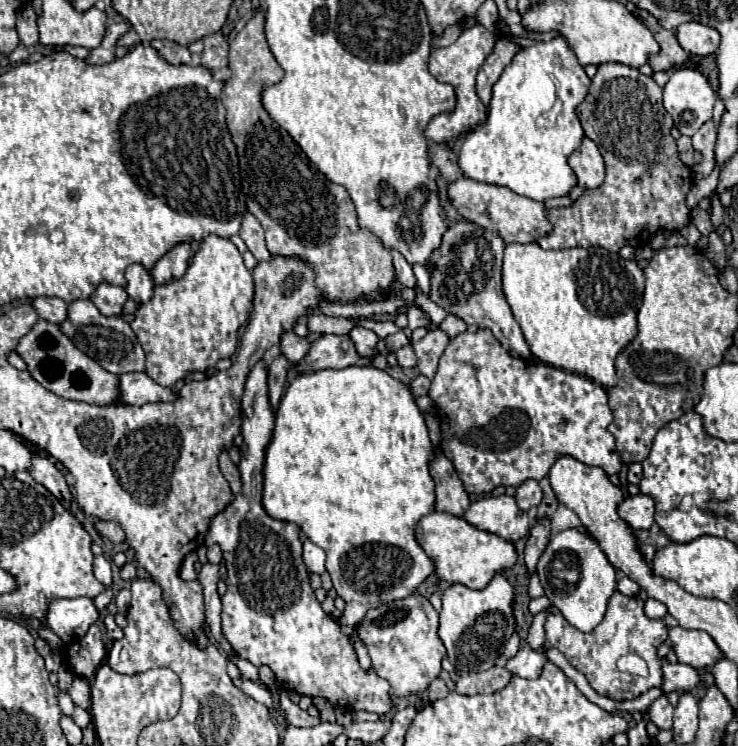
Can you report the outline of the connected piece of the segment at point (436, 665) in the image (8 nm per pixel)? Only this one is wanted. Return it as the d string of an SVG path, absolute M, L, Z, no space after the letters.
M419 593L367 611L357 633L361 633L361 641L369 651L375 673L389 681L391 697L423 693L427 691L429 683L439 677L445 645L437 637L437 627L439 613Z

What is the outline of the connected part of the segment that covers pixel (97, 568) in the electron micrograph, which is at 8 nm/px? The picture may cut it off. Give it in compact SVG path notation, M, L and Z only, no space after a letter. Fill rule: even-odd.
M101 555L101 557L95 557L95 563L93 563L93 571L95 571L95 577L105 585L109 587L112 582L112 571L107 563L107 559Z

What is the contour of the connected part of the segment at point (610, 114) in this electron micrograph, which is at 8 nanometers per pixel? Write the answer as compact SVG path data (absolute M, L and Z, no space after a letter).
M603 63L599 65L597 75L591 79L589 93L595 93L595 103L589 105L587 111L581 111L579 105L577 111L585 135L595 141L605 159L605 183L597 189L587 189L585 195L579 197L573 207L551 209L549 219L553 223L553 233L541 237L537 243L543 249L605 247L617 253L623 245L631 245L635 249L645 247L649 239L661 229L681 231L683 227L687 227L691 221L691 211L685 199L693 185L693 173L685 163L681 163L675 139L671 137L673 119L663 107L663 89L651 77L639 73L633 67L621 63Z

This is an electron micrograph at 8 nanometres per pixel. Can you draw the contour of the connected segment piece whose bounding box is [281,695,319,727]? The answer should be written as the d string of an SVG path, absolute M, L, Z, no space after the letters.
M287 695L281 697L281 705L283 705L285 713L287 713L289 725L295 725L295 727L313 727L315 723L319 723L319 719L311 717L311 715L309 715L307 711L303 711L299 705L291 703L291 701L287 699Z

